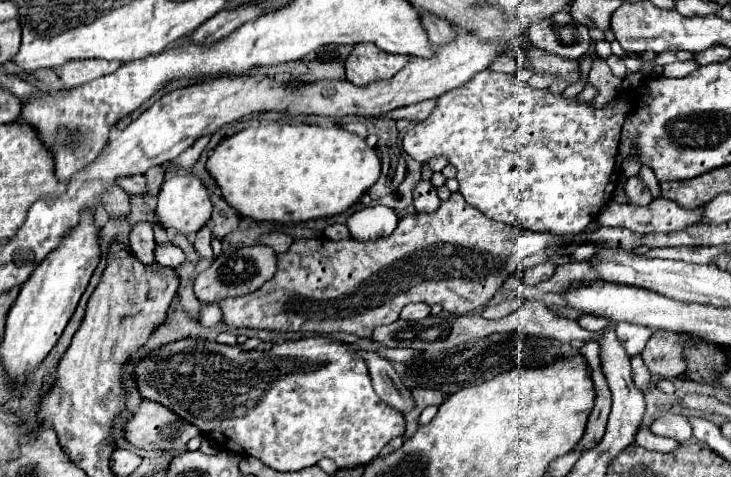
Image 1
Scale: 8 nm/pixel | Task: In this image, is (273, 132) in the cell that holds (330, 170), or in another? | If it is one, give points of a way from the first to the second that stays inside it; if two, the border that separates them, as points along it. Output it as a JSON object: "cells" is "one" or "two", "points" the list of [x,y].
{"cells":"one","points":[[294,162],[290,144],[279,141]]}

